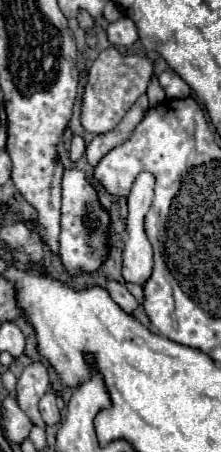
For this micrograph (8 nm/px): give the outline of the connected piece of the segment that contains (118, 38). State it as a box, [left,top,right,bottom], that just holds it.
[106,16,138,46]

